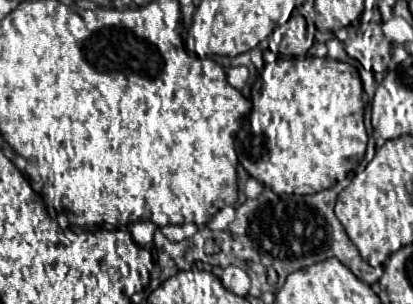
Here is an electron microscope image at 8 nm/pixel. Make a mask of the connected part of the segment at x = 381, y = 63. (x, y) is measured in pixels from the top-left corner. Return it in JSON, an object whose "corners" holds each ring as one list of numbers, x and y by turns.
{"corners":[[375,22,355,23,348,28,348,39,344,42,346,53,357,60,367,71,385,72,391,61,391,45,386,40,381,24]]}

